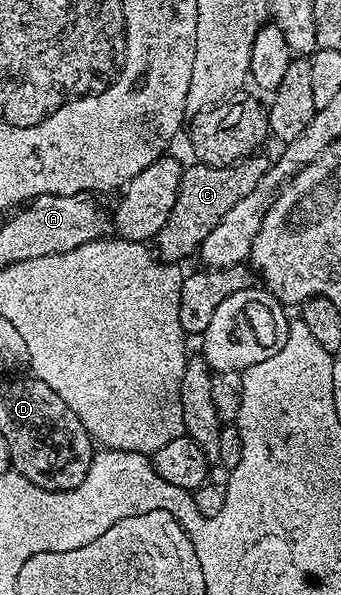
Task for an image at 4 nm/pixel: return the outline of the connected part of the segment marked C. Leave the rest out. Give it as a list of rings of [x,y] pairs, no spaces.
[[[258,152],[245,158],[236,166],[202,166],[200,164],[186,165],[181,171],[179,188],[175,208],[171,208],[171,216],[167,216],[167,224],[159,228],[155,239],[156,253],[161,261],[170,264],[184,263],[184,258],[189,258],[198,253],[207,240],[207,232],[215,229],[215,224],[255,189],[255,184],[263,180],[263,172],[270,168],[270,159],[264,158],[264,153]]]

